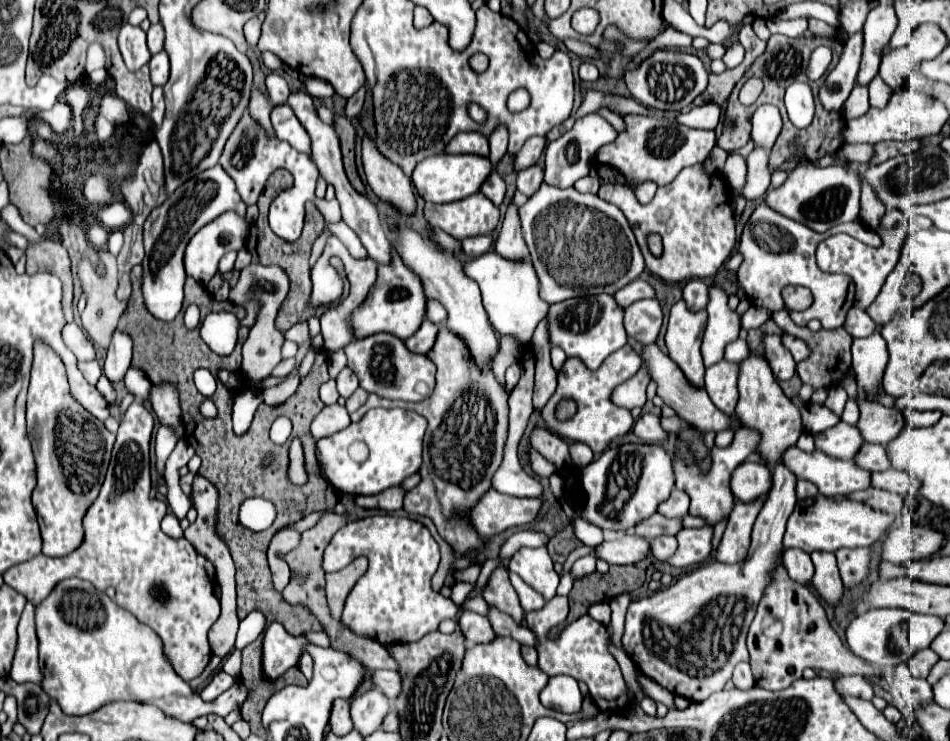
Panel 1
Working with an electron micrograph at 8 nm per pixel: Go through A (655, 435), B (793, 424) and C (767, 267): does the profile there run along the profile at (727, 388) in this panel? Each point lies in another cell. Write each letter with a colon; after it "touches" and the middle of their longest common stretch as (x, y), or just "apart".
A: apart
B: touches (737, 390)
C: apart

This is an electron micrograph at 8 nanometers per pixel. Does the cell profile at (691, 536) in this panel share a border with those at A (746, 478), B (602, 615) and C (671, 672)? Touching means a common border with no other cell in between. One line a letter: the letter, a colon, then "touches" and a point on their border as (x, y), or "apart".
A: apart
B: apart
C: touches (700, 564)

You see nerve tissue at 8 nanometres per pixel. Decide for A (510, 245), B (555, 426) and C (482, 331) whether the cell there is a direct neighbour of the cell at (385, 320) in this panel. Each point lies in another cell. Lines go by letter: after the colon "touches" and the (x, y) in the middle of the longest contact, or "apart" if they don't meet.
A: apart
B: apart
C: touches (410, 269)

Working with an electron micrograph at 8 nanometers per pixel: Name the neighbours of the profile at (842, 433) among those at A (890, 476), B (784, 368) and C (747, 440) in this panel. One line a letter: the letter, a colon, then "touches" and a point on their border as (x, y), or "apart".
A: apart
B: apart
C: apart

